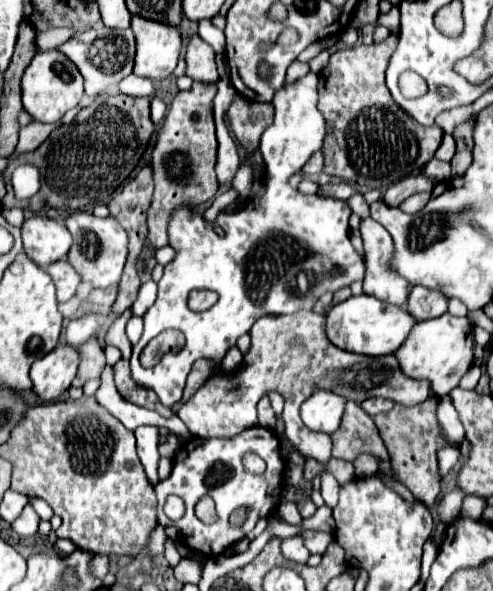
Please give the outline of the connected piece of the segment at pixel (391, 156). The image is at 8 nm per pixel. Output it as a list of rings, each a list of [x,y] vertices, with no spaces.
[[[389,35],[381,43],[335,51],[331,55],[331,75],[329,65],[323,69],[325,75],[319,87],[317,107],[335,125],[335,133],[325,137],[321,149],[325,155],[325,173],[355,187],[385,191],[405,177],[419,175],[443,139],[443,131],[437,125],[423,127],[415,123],[385,87],[385,69],[397,41],[397,35]]]

